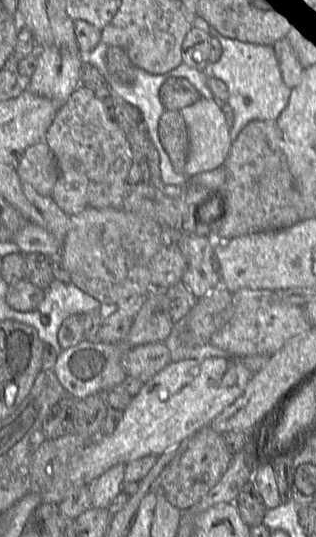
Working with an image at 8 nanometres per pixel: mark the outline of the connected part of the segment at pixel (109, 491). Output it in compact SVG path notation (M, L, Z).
M119 463L108 469L91 485L91 504L107 508L121 491L126 464Z

